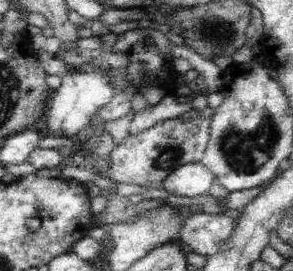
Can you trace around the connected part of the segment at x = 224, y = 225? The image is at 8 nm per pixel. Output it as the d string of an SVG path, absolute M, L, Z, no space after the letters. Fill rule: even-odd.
M201 211L184 221L177 239L193 252L213 255L233 231L234 221L230 216Z

